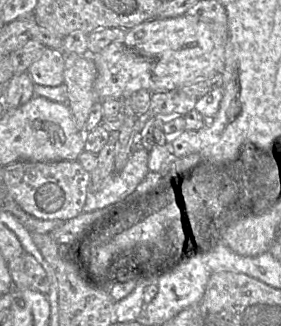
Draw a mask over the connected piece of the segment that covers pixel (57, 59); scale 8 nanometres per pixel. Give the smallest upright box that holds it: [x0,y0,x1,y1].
[27,48,65,87]

